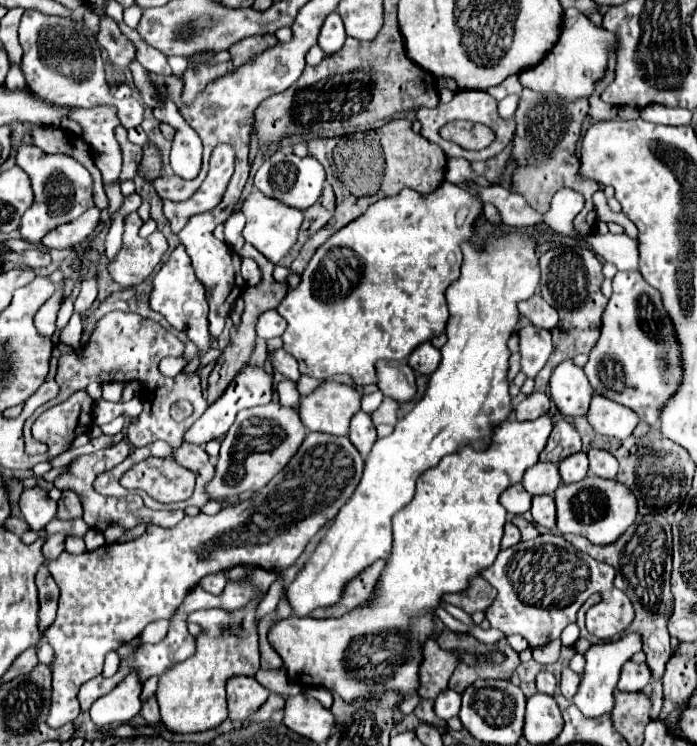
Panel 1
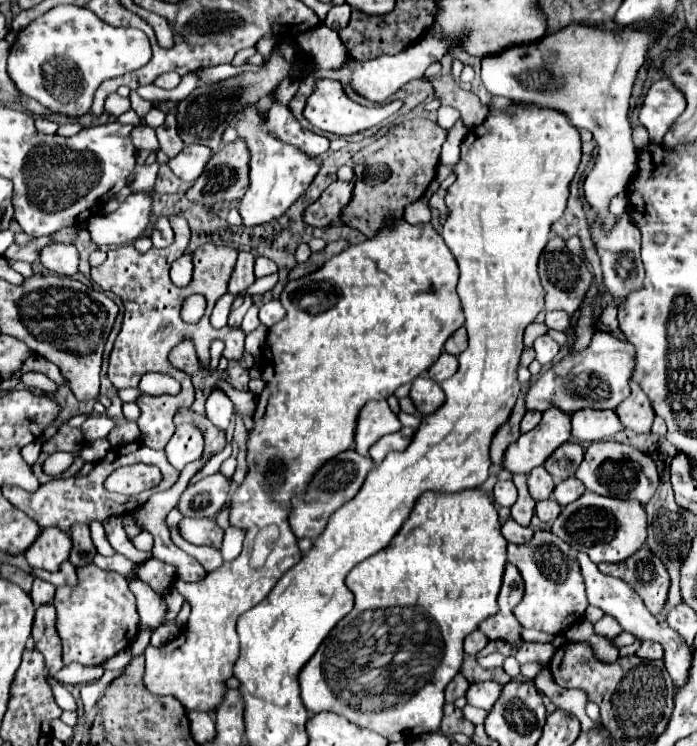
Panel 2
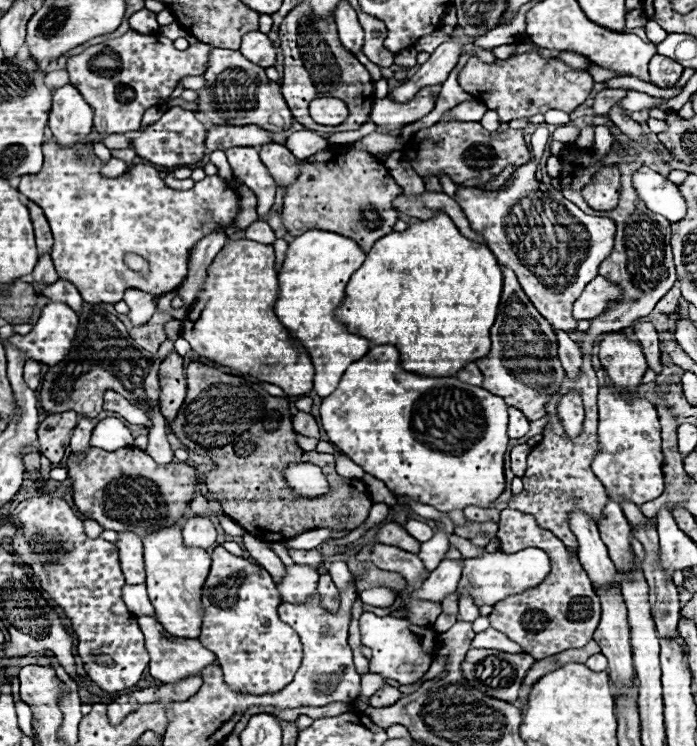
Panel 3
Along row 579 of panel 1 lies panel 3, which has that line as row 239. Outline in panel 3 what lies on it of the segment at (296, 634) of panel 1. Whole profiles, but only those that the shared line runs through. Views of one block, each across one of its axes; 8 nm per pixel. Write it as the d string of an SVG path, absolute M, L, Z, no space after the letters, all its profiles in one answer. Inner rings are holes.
M436 212L430 220L420 220L416 224L410 224L404 232L390 232L388 236L380 238L374 248L368 252L364 264L352 274L348 288L346 288L346 300L344 304L338 308L336 316L348 326L350 332L356 332L360 336L366 336L374 342L374 346L378 344L394 344L400 350L402 356L402 368L422 374L422 376L454 376L460 368L464 368L466 364L486 356L486 352L490 352L490 328L494 326L496 314L498 314L498 304L500 304L500 294L502 294L502 268L496 262L494 254L480 242L468 240L466 236L462 236L458 232L458 228L454 226L454 222L444 214L444 212Z

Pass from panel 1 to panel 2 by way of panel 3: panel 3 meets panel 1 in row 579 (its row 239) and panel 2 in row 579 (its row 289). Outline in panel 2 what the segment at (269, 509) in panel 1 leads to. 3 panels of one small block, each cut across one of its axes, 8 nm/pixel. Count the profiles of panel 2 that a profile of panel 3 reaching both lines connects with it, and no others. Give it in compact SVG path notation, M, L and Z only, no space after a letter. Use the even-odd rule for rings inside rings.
M148 558L146 562L138 564L136 568L136 574L134 574L138 580L150 584L150 588L154 588L156 594L164 596L170 592L174 580L176 580L176 566L172 564L166 564L158 558ZM94 564L92 566L76 566L76 574L78 574L78 584L56 588L56 598L54 598L54 606L58 610L56 628L58 628L58 634L62 640L62 659L64 665L80 662L84 666L100 666L108 658L116 656L118 652L128 650L138 636L140 622L138 622L134 594L130 592L126 576L100 570Z

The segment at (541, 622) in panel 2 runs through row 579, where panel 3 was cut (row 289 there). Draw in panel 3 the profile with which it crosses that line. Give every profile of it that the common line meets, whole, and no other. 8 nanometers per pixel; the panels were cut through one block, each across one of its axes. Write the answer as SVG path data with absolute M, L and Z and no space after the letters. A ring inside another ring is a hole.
M526 164L514 172L514 178L508 180L498 192L496 190L480 190L480 188L466 188L458 186L454 200L460 204L462 212L474 226L474 232L486 240L488 248L494 252L500 264L510 268L516 276L520 286L524 288L526 296L538 308L538 312L558 330L574 332L576 320L570 316L574 300L580 296L582 288L598 274L598 264L610 254L614 246L616 224L610 218L598 218L584 214L576 204L566 200L554 186L542 184L536 180L536 164Z

